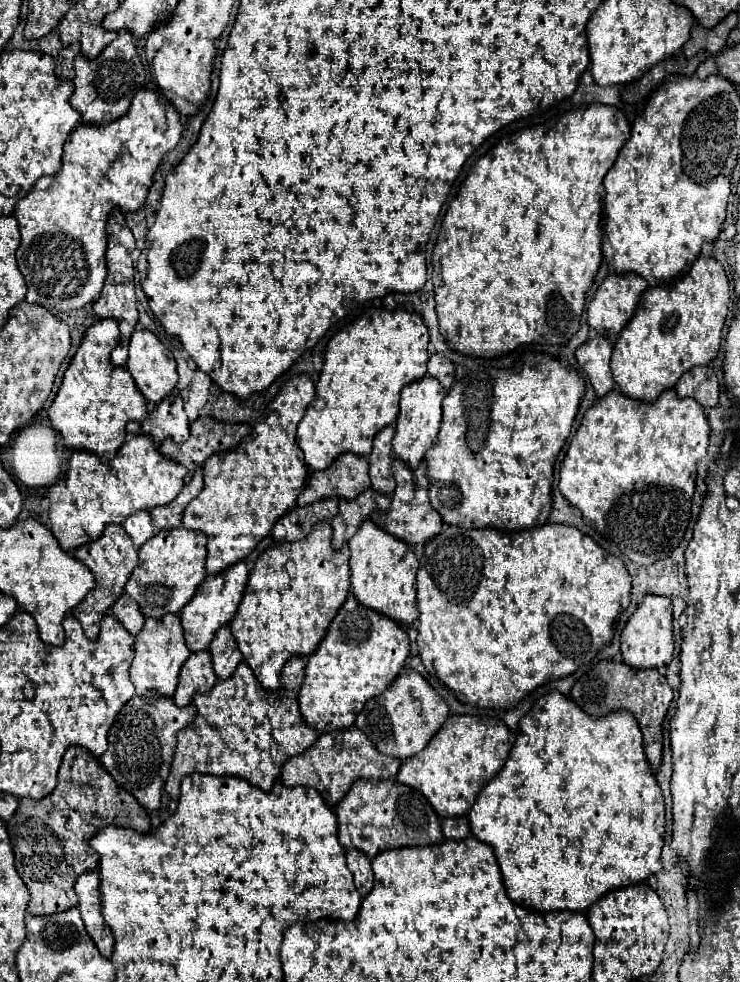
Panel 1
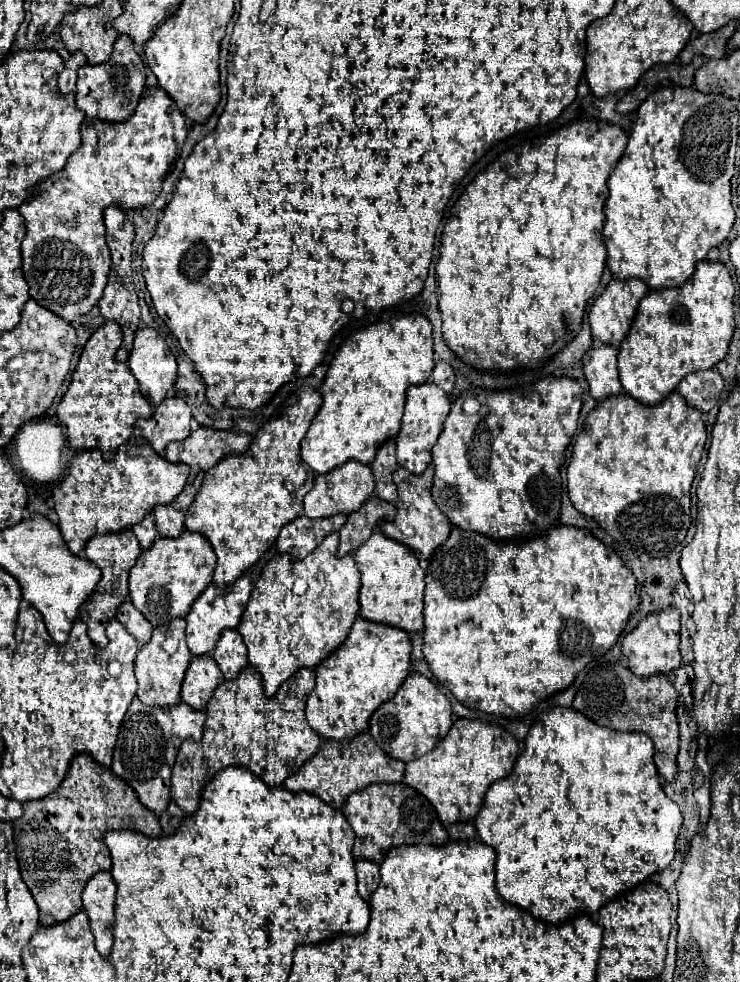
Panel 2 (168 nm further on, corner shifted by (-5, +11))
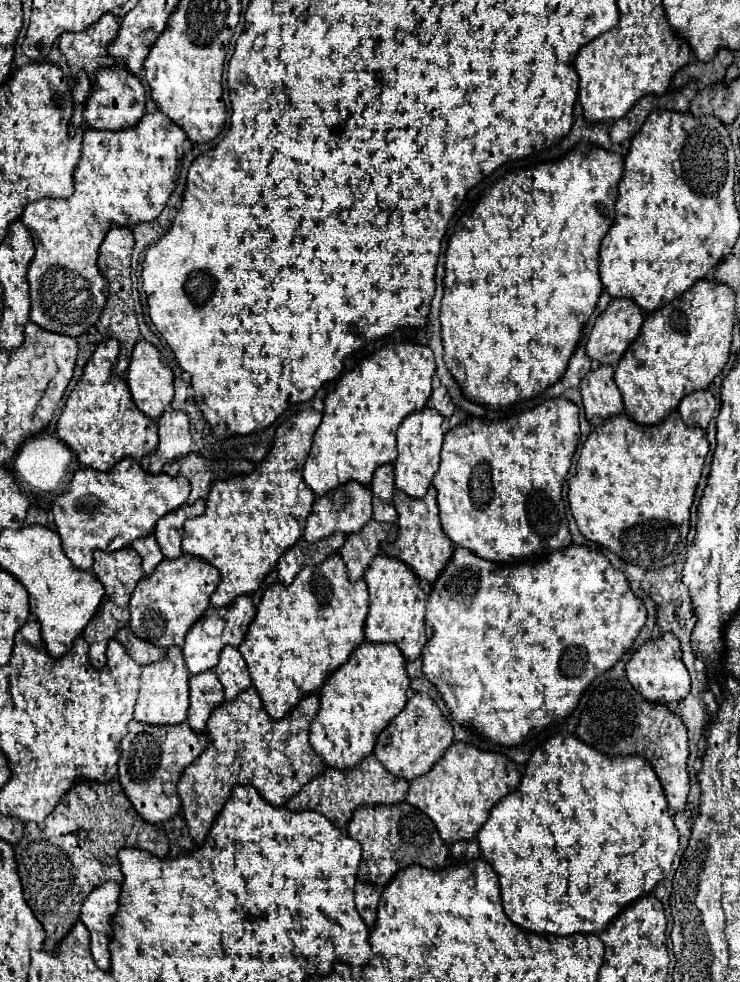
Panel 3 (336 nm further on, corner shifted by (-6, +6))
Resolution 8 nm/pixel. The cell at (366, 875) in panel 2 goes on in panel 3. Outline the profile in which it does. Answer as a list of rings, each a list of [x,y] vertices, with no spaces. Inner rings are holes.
[[[358,881],[354,887],[354,895],[356,895],[358,913],[362,915],[366,925],[372,927],[376,921],[376,907],[378,907],[382,889],[376,889],[376,885],[364,885],[364,881]]]

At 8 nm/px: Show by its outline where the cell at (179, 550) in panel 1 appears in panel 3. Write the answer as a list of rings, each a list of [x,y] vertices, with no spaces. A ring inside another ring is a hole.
[[[182,553],[182,557],[176,557],[176,559],[162,559],[158,563],[158,567],[150,573],[150,575],[144,575],[134,593],[132,593],[132,599],[130,599],[130,627],[132,631],[144,639],[144,641],[152,641],[154,645],[162,647],[162,649],[168,649],[172,645],[178,645],[182,647],[184,645],[184,637],[188,633],[188,629],[202,617],[202,613],[208,609],[210,605],[210,595],[216,591],[216,585],[220,581],[220,573],[216,567],[208,565],[204,559],[200,557],[192,557],[192,555],[186,555]]]

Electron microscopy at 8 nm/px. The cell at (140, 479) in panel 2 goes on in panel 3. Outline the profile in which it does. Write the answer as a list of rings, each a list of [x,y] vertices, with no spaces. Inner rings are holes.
[[[130,457],[119,461],[110,471],[78,469],[64,495],[52,503],[54,523],[62,537],[68,559],[88,571],[92,567],[92,551],[118,551],[132,545],[134,539],[150,535],[156,521],[188,501],[190,481],[186,477],[170,477],[166,473],[146,473],[140,463]]]

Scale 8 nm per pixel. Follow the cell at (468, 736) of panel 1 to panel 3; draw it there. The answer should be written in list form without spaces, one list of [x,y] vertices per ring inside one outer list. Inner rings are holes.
[[[454,741],[444,757],[422,777],[412,779],[406,801],[422,809],[436,825],[440,837],[452,845],[454,841],[474,839],[484,825],[490,809],[518,787],[520,771],[516,763],[502,753],[486,753],[470,743]]]

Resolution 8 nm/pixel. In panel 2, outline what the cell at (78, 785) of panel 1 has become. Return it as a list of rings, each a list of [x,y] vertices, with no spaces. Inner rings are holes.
[[[85,754],[75,756],[67,778],[55,794],[23,808],[23,818],[13,824],[17,860],[21,878],[39,906],[39,922],[43,926],[65,922],[83,910],[81,892],[89,878],[97,872],[111,870],[111,852],[103,842],[105,832],[135,830],[149,838],[161,836],[157,816],[137,800],[135,790],[107,766],[93,762]]]

